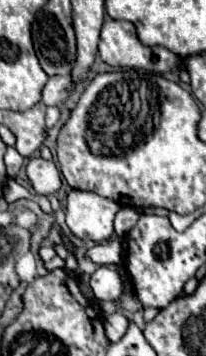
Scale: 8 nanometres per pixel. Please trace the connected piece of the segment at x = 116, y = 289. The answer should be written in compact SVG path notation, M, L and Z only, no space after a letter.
M105 265L97 267L97 271L91 275L91 289L95 297L103 301L115 301L123 295L121 277L115 271L107 269Z

